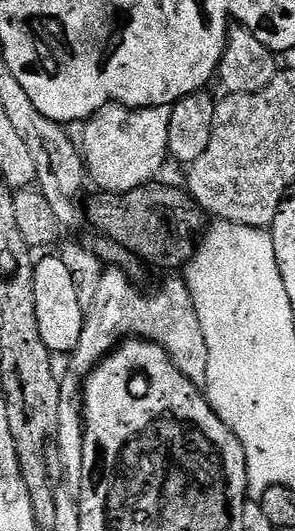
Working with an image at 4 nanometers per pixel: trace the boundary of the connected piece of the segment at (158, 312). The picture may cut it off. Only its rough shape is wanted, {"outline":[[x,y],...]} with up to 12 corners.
{"outline":[[104,272],[74,356],[94,367],[153,341],[206,382],[209,343],[186,280],[142,293]]}

